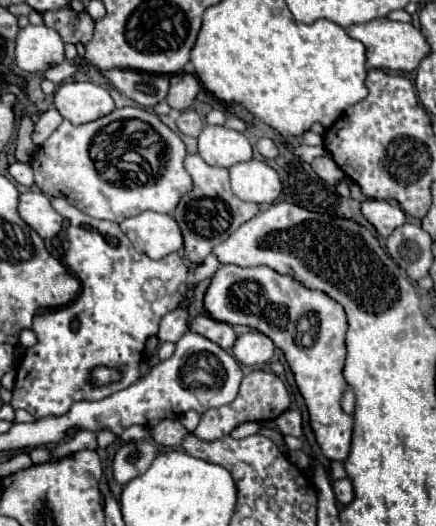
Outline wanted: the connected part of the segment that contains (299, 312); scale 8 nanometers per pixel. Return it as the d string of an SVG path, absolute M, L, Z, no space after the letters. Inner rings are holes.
M222 264L204 294L206 312L220 322L244 324L272 338L274 346L286 356L286 362L294 374L298 392L302 394L314 438L328 460L344 462L350 452L352 416L340 408L340 398L346 390L342 376L346 346L346 314L344 308L328 298L324 292L310 290L290 276L282 276L268 266L242 268L234 264Z

